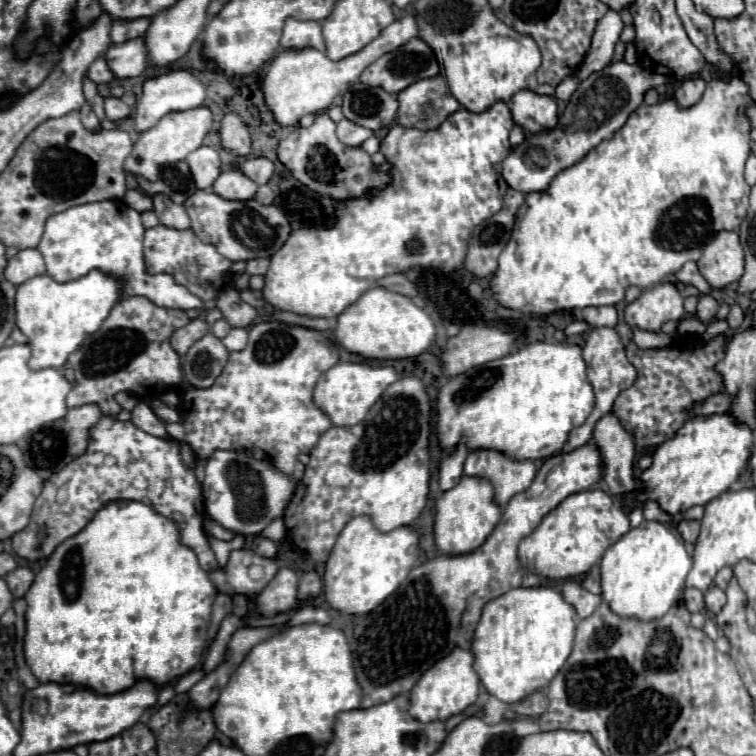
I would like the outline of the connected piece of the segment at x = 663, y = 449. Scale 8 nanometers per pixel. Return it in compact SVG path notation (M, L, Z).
M734 414L692 418L674 438L656 448L652 466L640 472L642 482L646 482L646 494L658 498L658 504L668 514L682 514L692 506L708 504L726 492L748 468L752 438L752 430L744 422L738 422Z

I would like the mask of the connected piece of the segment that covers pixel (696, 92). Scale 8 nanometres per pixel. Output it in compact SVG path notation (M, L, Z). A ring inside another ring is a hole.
M700 76L682 80L682 82L678 82L678 86L674 88L674 98L680 102L680 106L688 108L688 106L692 106L694 102L700 100L700 96L702 96L702 92L704 92L704 86L706 86L706 82L704 82Z

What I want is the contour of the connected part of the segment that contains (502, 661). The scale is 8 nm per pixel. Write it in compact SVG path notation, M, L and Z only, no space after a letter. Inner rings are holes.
M532 586L532 588L516 588L500 598L490 600L482 610L482 620L474 632L472 654L474 654L474 670L480 676L484 688L502 702L518 702L526 694L534 690L542 690L550 684L554 674L564 666L572 652L574 630L576 630L576 610L568 604L560 590L552 586Z

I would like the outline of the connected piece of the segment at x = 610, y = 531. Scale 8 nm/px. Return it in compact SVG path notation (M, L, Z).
M576 492L564 498L552 512L548 512L536 530L520 542L520 560L550 580L582 576L628 530L630 520L626 512L614 504L608 492Z

